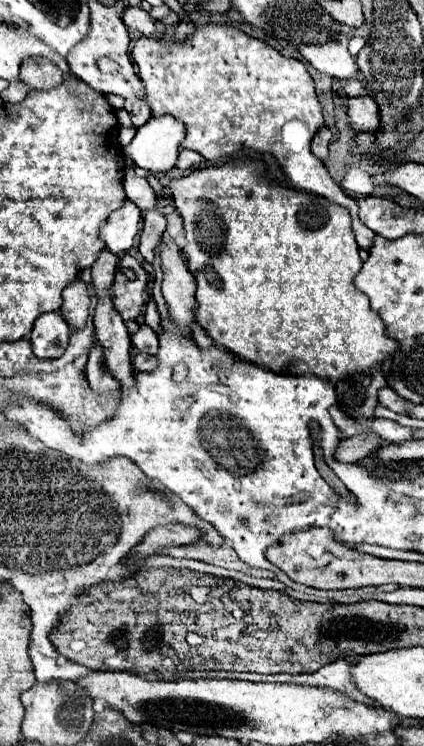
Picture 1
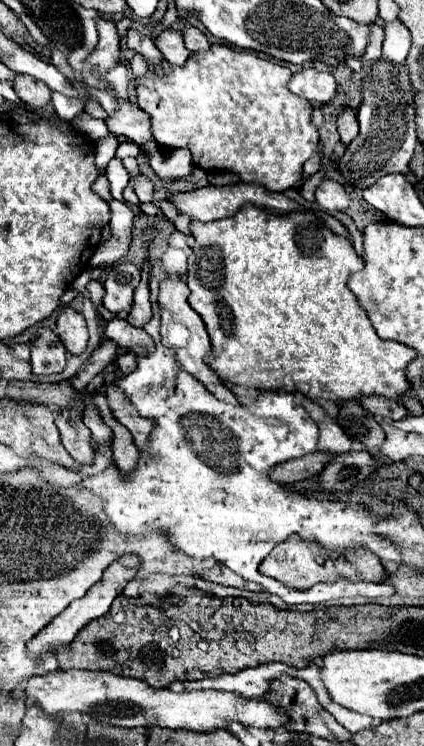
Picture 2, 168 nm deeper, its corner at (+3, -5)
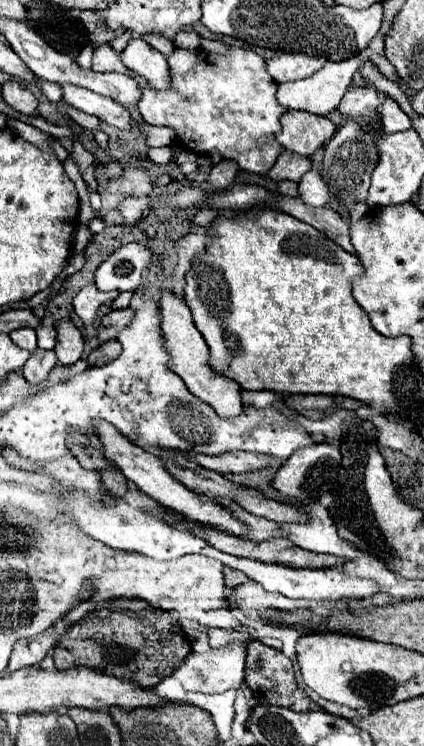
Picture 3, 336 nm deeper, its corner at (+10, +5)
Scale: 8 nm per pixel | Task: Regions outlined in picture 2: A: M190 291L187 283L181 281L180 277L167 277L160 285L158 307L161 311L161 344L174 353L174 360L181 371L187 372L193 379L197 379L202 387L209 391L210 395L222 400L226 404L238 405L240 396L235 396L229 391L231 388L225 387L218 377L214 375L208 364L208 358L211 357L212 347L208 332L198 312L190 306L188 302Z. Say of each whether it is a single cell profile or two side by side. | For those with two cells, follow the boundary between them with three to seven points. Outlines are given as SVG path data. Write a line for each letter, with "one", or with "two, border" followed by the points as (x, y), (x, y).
A: one

